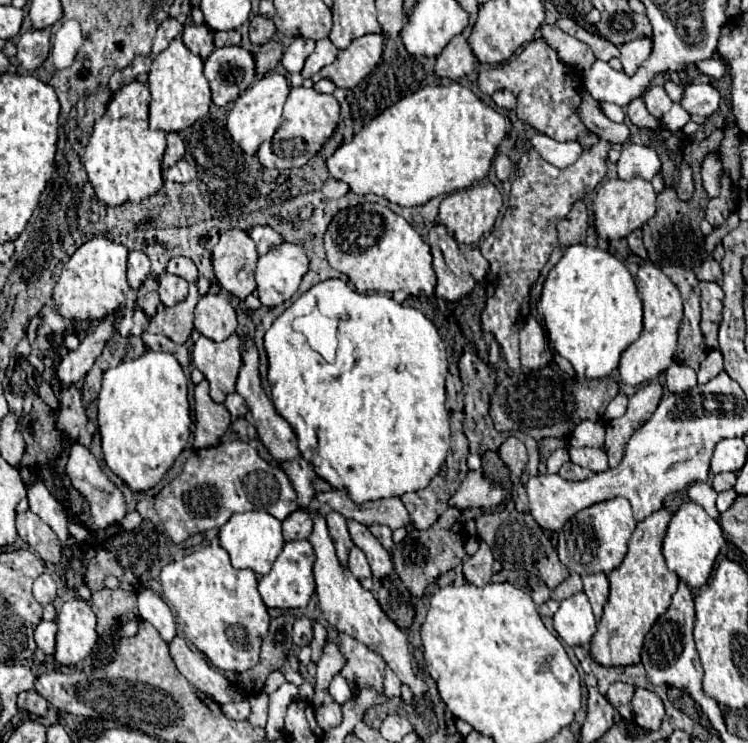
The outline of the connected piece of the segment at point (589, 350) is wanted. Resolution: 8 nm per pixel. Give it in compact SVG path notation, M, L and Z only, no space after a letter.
M584 243L570 245L550 269L536 311L544 317L554 349L572 363L576 373L586 377L606 377L614 371L622 351L642 331L642 301L630 271L608 251Z

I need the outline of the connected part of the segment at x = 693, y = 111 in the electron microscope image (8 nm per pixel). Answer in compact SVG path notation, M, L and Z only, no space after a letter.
M692 83L684 89L682 105L690 115L710 117L718 111L720 105L720 91L710 83Z

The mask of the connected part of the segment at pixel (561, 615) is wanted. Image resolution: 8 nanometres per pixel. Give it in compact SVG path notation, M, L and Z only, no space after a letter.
M580 591L560 603L560 609L554 613L554 629L570 647L590 643L596 633L596 619L586 593Z

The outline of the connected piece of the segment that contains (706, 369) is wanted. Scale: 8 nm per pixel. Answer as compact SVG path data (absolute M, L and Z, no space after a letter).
M710 351L706 359L700 363L698 369L698 385L706 385L710 379L714 379L722 371L722 353L720 351Z

